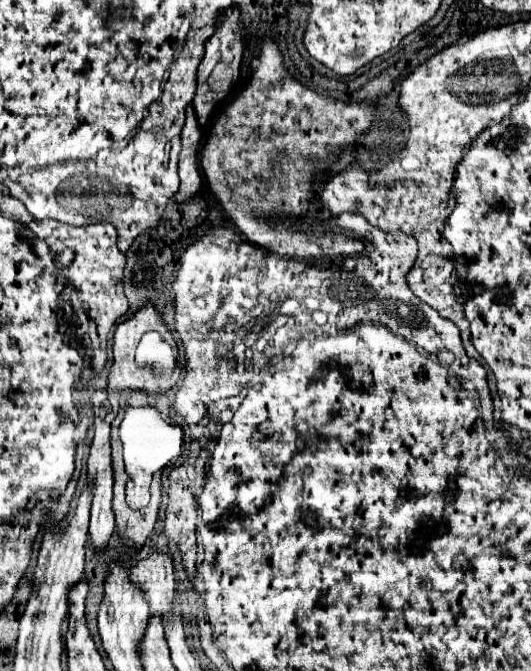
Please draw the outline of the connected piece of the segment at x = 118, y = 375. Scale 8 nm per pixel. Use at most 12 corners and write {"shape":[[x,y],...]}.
{"shape":[[153,305],[117,327],[109,389],[167,393],[173,377],[139,369],[135,349],[147,331],[175,345]]}

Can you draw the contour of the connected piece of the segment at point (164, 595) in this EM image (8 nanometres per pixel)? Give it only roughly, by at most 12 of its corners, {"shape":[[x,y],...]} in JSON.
{"shape":[[153,551],[133,567],[151,615],[173,607],[169,555]]}

